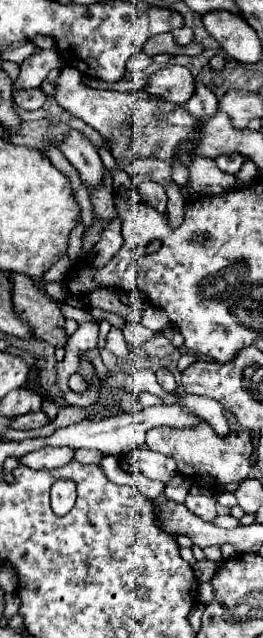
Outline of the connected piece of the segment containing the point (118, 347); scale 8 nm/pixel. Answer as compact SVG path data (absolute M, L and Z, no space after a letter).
M111 327L109 335L107 335L107 339L105 339L105 349L109 349L109 351L111 351L115 357L119 357L119 359L125 359L125 357L131 355L131 351L129 351L125 339L123 339L123 331L117 329L117 327Z

